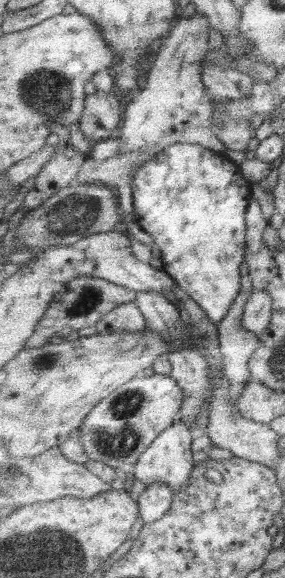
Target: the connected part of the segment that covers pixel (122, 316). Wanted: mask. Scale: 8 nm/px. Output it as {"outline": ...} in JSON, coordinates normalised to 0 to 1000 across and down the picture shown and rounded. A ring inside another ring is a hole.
{"outline":[[[474,521],[411,529],[393,540],[365,545],[358,554],[333,561],[351,578],[386,578],[428,573],[516,571],[516,554],[505,542]]]}

